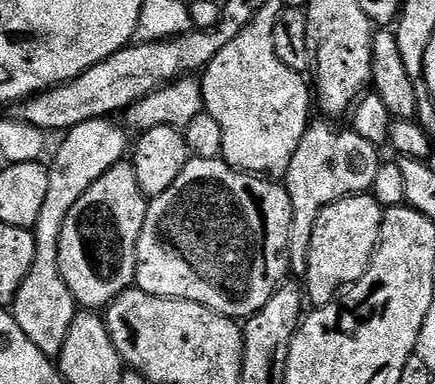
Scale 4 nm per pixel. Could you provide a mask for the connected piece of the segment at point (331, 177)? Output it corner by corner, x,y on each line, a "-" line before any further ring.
323,119
317,121
308,124
301,143
297,143
293,163
289,163
285,178
287,194
293,203
293,223
287,248
292,258
305,259
309,255
313,227
317,223
317,215
321,215
325,207
346,197
356,197
359,193
371,193
381,164
380,150
369,139
363,139
350,128
338,129
335,126
338,124

